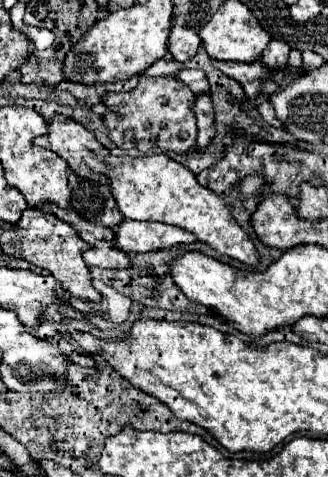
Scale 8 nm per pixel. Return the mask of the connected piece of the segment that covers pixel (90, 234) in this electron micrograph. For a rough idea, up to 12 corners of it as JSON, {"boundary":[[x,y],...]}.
{"boundary":[[40,203],[42,211],[70,223],[78,235],[96,245],[112,241],[112,229],[88,223],[74,209]]}

